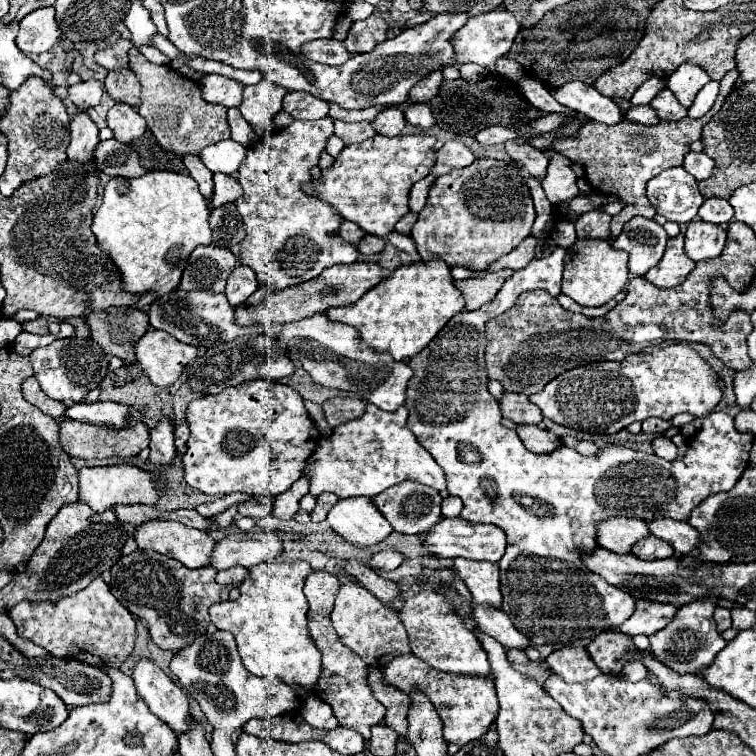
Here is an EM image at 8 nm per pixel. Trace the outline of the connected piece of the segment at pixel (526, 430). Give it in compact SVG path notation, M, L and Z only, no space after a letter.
M519 425L517 435L523 445L533 453L551 453L561 445L557 435L553 435L551 431L543 431L537 425Z

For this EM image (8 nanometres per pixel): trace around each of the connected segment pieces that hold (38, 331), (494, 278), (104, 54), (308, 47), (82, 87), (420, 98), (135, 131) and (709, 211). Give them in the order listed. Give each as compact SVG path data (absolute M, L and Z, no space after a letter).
M39 317L35 321L27 321L23 323L23 329L29 331L29 333L35 333L35 335L45 335L47 333L47 323L49 321L57 321L57 319L51 319L51 317Z
M503 269L497 273L489 273L485 277L477 277L477 279L463 279L463 281L455 281L455 287L463 293L465 297L465 309L467 311L475 311L481 305L489 303L495 293L501 289L503 281L513 273L513 269Z
M117 39L113 45L109 45L107 49L103 51L97 51L95 53L95 61L105 67L107 71L115 71L119 73L121 69L127 69L129 67L129 57L127 57L127 51L131 49L131 41L129 39Z
M315 39L311 43L305 43L303 53L309 59L317 63L327 63L327 65L341 65L351 57L343 41L337 41L337 39Z
M81 81L77 85L67 87L69 99L77 105L77 109L87 111L89 107L95 107L101 101L103 95L103 85L97 81Z
M433 71L429 77L425 77L423 81L419 81L411 93L409 93L409 101L411 103L429 103L435 95L437 95L437 89L441 85L443 77L441 77L441 71Z
M117 103L109 109L107 125L113 131L115 139L121 143L131 143L133 139L141 137L147 129L145 119L137 113L137 109L125 103Z
M711 197L711 199L703 201L703 205L699 209L699 217L703 221L723 225L723 223L729 223L733 219L733 207L725 199Z

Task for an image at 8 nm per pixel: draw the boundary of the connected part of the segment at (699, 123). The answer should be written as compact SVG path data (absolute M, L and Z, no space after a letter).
M737 69L729 71L721 79L721 89L719 89L719 95L715 99L715 105L701 119L683 117L681 121L675 121L675 123L659 121L657 125L649 125L649 127L627 121L627 119L623 119L617 125L603 125L597 121L589 121L589 123L581 125L575 139L565 139L565 141L553 143L553 151L563 153L573 163L579 163L585 169L585 179L597 193L615 195L619 201L625 201L625 209L621 209L621 213L611 217L611 239L609 241L613 241L621 233L623 225L631 217L641 215L641 217L653 219L655 209L645 195L647 181L653 179L655 175L659 175L663 169L683 165L685 155L691 151L691 143L701 139L701 129L721 109L721 105L725 103L727 95L731 93L733 83L737 79L739 79Z

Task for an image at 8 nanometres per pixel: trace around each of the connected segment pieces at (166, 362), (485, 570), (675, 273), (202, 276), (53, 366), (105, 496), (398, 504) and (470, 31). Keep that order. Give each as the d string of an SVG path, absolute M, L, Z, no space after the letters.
M149 329L135 345L137 363L153 385L173 385L185 365L197 357L197 347L177 341L171 333Z
M455 559L455 569L459 571L459 577L465 581L473 597L473 603L501 609L499 565L497 563Z
M677 235L667 241L665 257L649 269L645 279L655 287L677 287L687 279L693 267L695 263L683 251L683 235Z
M199 245L187 261L179 289L213 289L215 293L223 293L225 281L235 269L235 263L237 259L229 249L221 249L215 245Z
M55 339L53 343L49 343L47 347L39 347L35 349L29 357L31 357L31 363L33 363L33 371L35 371L35 377L41 385L41 389L51 397L51 399L57 399L57 401L75 401L79 403L85 393L89 393L93 387L97 387L105 373L103 373L103 363L105 363L105 357L103 357L103 351L99 349L93 351L93 341L83 341L83 339Z
M113 465L113 467L83 467L79 471L79 501L89 503L95 513L103 513L117 505L145 503L153 505L159 499L159 491L153 485L153 475L133 467L133 465Z
M403 481L395 487L389 487L385 493L379 493L373 497L375 507L385 515L385 519L391 523L391 527L399 533L425 533L425 529L431 529L441 519L441 495L435 489L429 489L427 485L421 485L417 481Z
M499 9L499 11L489 11L489 13L481 13L481 15L475 15L467 21L467 25L463 25L455 35L453 35L453 45L455 45L455 51L457 51L457 63L479 63L483 67L487 67L489 71L493 71L493 63L497 57L505 55L517 33L519 33L521 25L517 23L515 15L511 11L505 11L505 9Z

